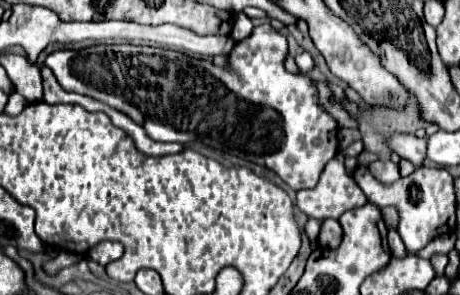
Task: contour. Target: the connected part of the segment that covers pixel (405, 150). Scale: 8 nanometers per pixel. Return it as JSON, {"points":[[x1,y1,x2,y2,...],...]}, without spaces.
{"points":[[393,132,391,136,387,136,385,142,401,158,411,160,415,166,421,166,423,158,425,158,425,138,417,138,415,134]]}

